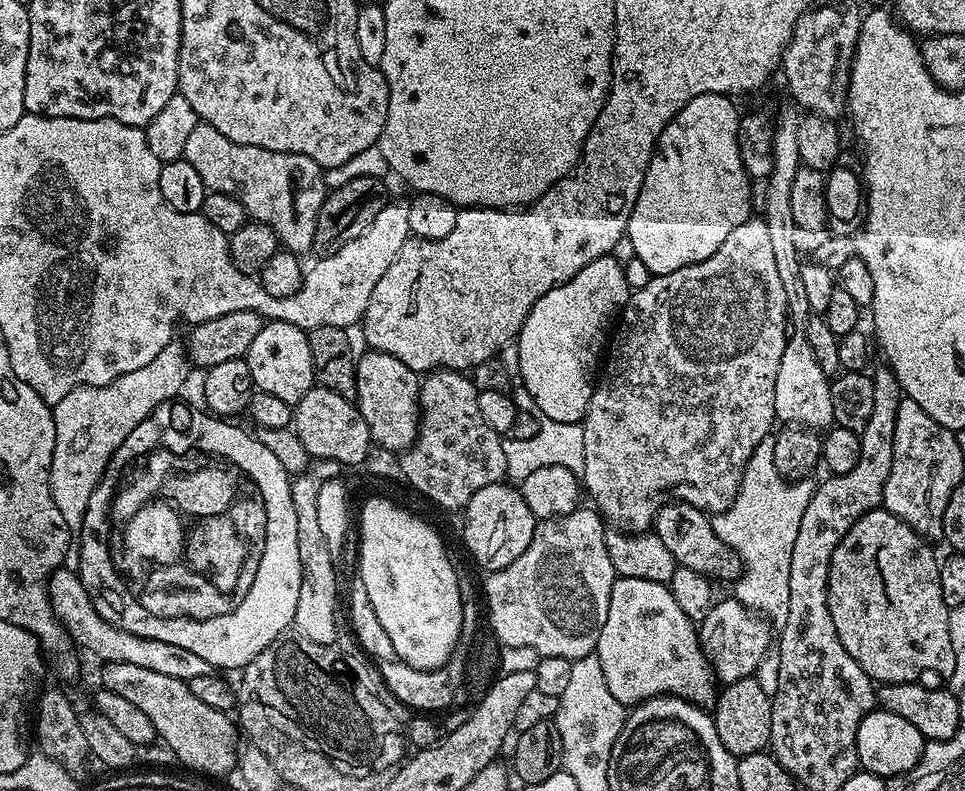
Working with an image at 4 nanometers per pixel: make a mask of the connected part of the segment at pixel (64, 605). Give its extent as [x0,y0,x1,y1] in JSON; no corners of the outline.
[48,566,214,680]

